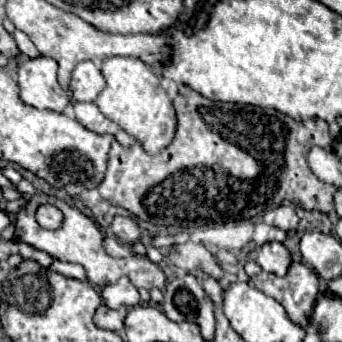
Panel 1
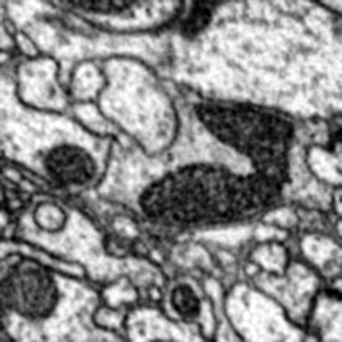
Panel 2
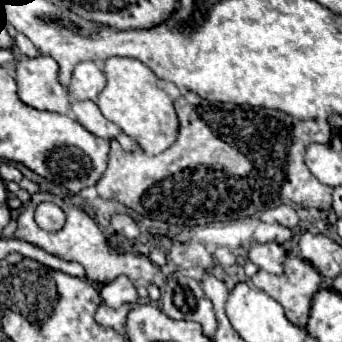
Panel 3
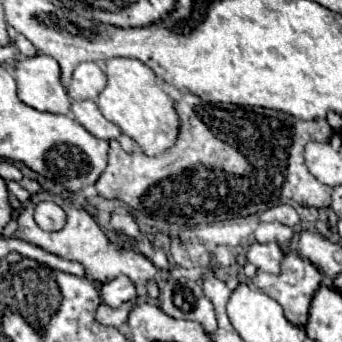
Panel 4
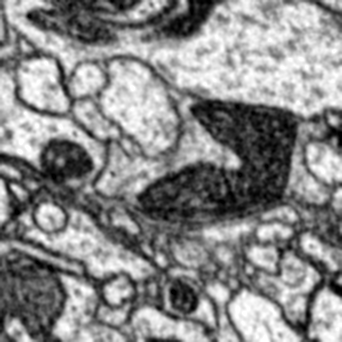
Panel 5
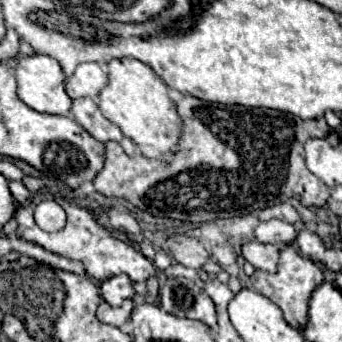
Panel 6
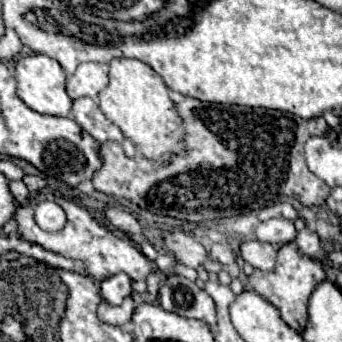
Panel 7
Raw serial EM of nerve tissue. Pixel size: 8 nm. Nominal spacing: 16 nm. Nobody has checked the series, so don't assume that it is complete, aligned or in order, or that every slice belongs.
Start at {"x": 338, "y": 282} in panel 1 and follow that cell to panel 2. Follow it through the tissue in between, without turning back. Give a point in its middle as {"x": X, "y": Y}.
{"x": 341, "y": 287}

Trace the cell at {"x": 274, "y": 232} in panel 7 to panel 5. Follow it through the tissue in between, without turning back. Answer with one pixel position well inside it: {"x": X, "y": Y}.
{"x": 279, "y": 233}

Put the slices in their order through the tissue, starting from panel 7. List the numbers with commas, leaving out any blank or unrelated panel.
7, 6, 5, 4, 3, 2, 1

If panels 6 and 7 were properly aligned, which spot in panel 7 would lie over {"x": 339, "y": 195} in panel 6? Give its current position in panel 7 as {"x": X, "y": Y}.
{"x": 339, "y": 195}

